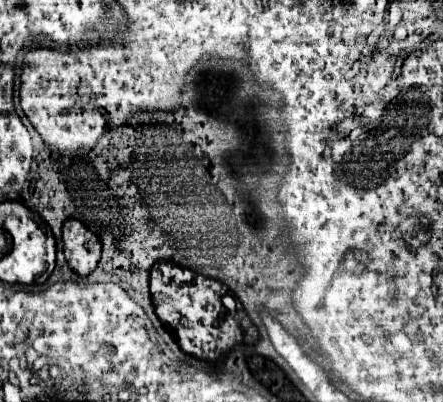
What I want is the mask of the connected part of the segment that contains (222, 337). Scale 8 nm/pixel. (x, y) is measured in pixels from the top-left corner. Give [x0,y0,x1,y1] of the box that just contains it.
[149,261,251,361]

